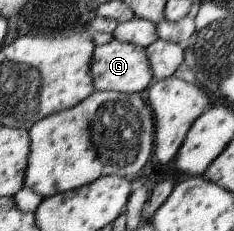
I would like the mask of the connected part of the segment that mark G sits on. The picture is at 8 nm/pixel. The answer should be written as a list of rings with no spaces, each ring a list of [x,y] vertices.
[[[113,39],[109,43],[94,47],[91,71],[95,90],[115,90],[132,94],[141,92],[149,85],[153,77],[151,64],[144,47]]]

